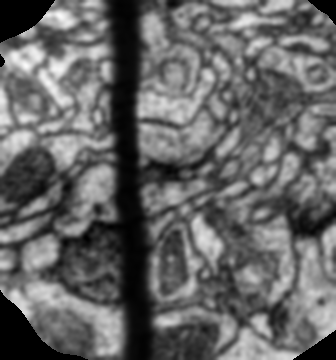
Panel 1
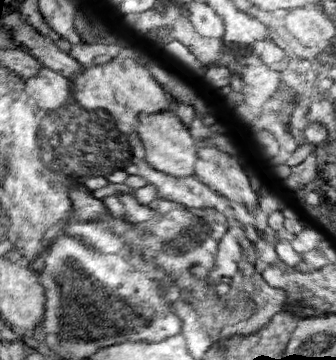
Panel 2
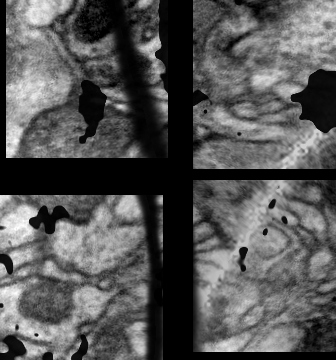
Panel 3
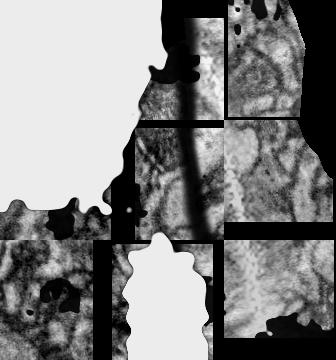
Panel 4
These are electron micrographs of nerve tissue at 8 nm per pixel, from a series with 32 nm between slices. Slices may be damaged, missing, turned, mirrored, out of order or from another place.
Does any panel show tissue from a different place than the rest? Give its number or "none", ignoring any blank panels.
none

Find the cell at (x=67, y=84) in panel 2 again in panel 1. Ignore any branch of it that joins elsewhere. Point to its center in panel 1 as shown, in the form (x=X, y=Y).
(x=40, y=253)

